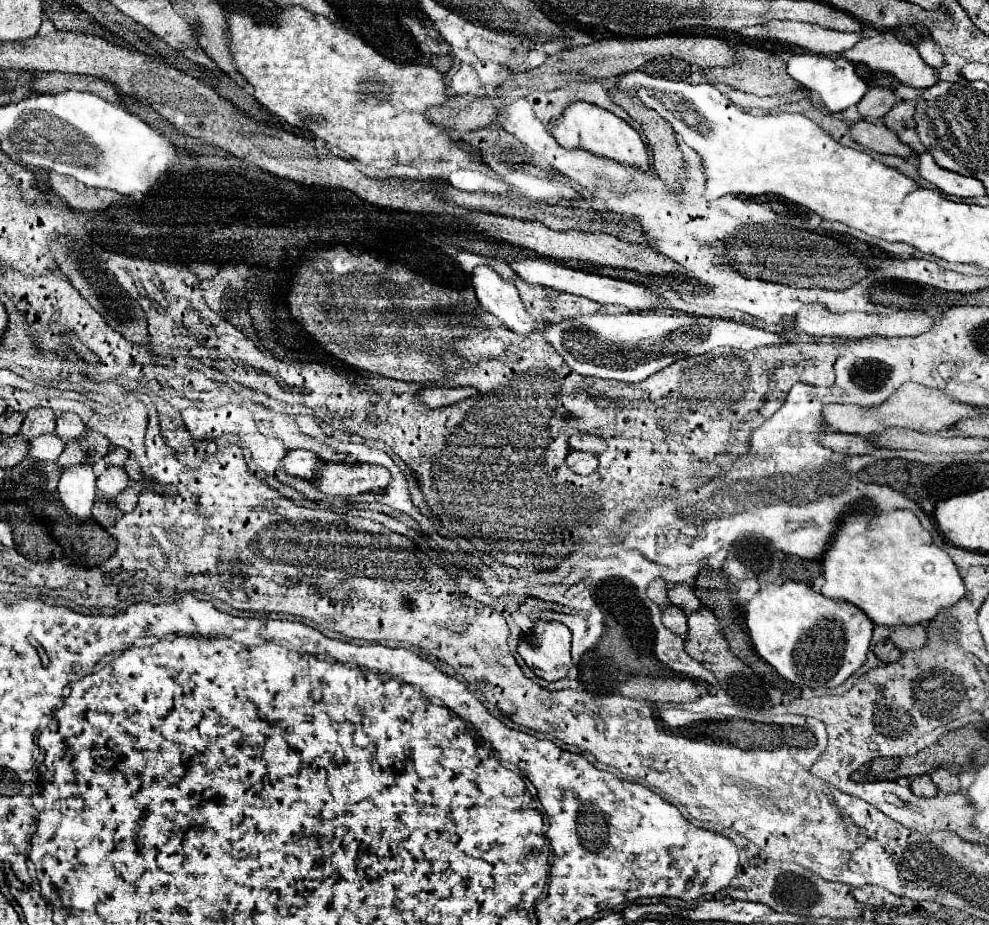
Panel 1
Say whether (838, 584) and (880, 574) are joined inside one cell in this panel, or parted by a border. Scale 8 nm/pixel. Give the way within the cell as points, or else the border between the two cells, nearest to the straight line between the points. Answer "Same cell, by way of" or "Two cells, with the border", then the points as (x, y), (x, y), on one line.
Same cell, by way of (846, 576)

